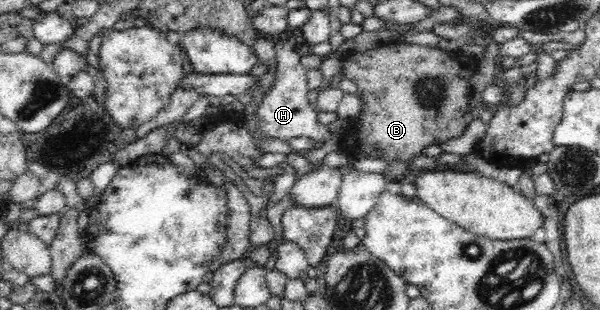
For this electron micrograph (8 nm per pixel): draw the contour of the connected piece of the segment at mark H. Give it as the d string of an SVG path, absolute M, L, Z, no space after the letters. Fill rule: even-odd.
M277 42L275 44L275 54L277 55L277 72L273 90L261 100L259 104L259 126L261 132L267 136L275 136L281 140L291 140L297 137L313 138L323 143L331 138L331 130L319 122L317 115L319 110L315 104L309 103L307 99L309 86L307 70L301 65L302 55L296 50L295 42Z

